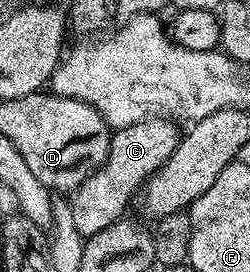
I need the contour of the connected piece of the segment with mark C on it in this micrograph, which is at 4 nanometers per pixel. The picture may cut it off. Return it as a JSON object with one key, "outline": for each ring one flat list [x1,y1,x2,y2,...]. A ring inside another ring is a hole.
{"outline":[[146,118,144,122,121,128,111,135,111,147,107,158,70,195,74,227,86,240,92,238,101,228,118,222,128,213,127,205,143,189,147,179,152,178,173,156,181,130,170,118],[179,129,179,130,178,130]]}

